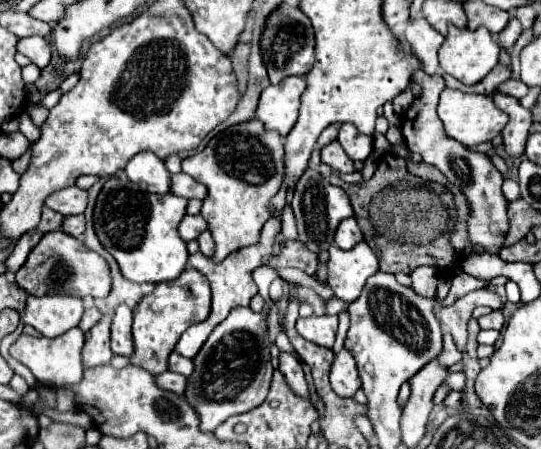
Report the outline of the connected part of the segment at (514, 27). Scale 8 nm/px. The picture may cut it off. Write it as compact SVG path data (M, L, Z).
M512 17L510 23L506 25L506 29L498 35L498 45L500 45L500 49L506 49L506 51L508 51L508 49L518 41L520 33L522 33L522 27L520 27L520 23L516 21L516 17Z

